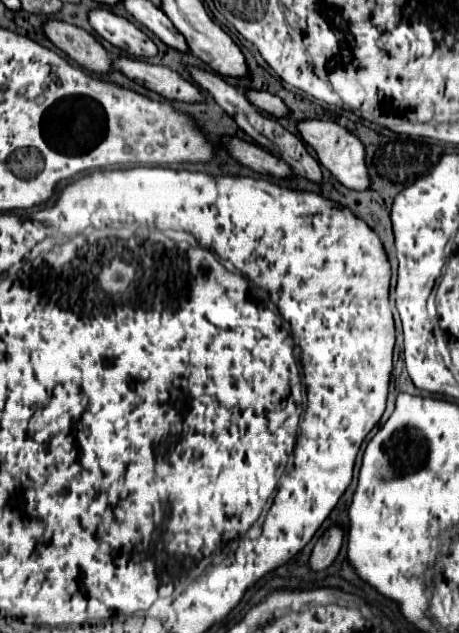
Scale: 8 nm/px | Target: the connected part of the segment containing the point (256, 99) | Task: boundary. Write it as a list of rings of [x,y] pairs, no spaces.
[[[246,89],[244,95],[246,95],[248,101],[250,101],[256,109],[260,109],[260,111],[266,111],[266,113],[276,115],[276,117],[288,115],[286,105],[284,105],[282,99],[276,97],[276,95],[270,95],[270,93],[266,93],[266,91],[256,91],[256,89]]]

